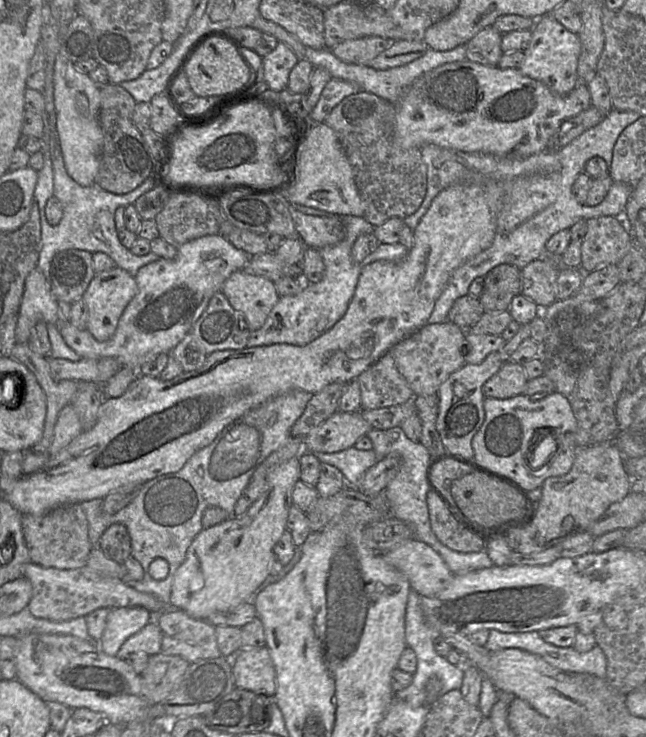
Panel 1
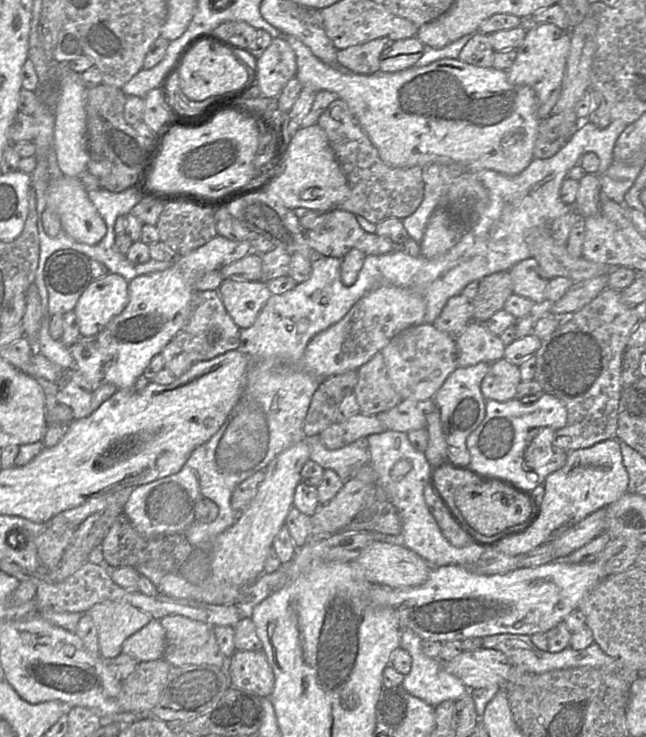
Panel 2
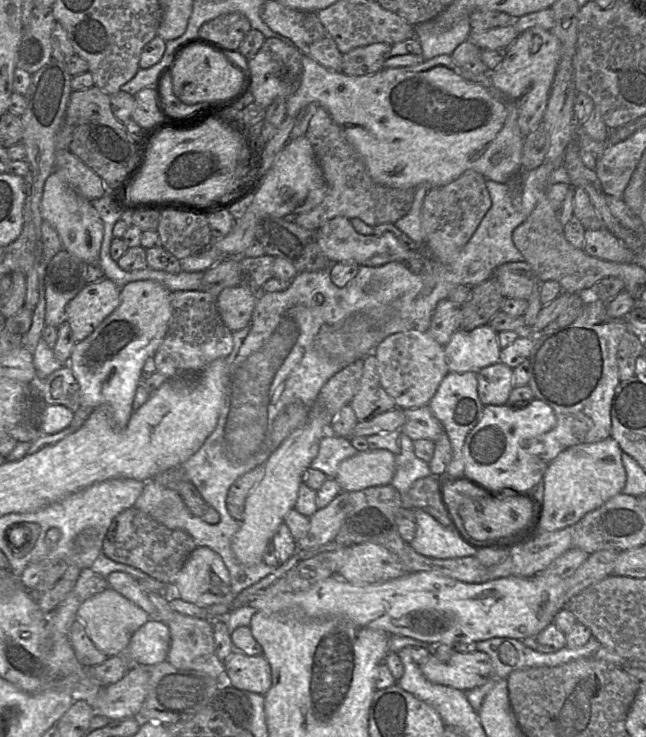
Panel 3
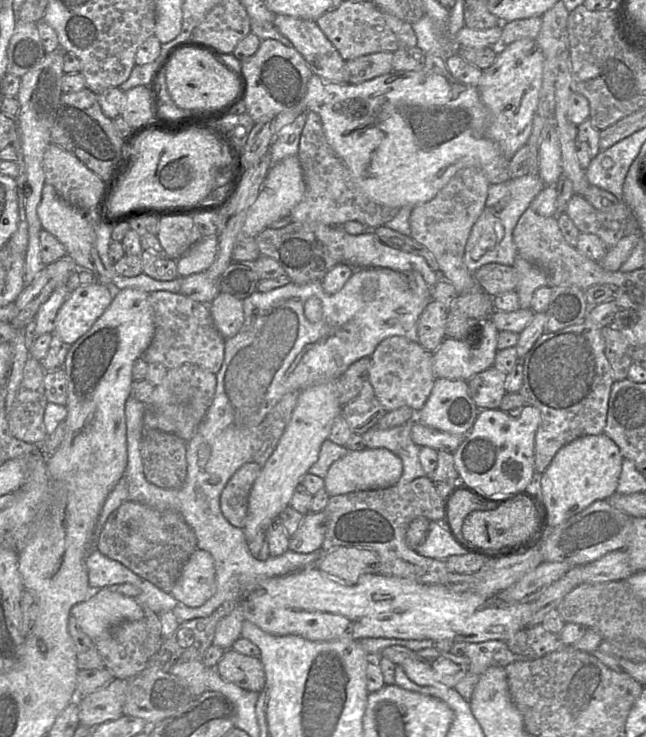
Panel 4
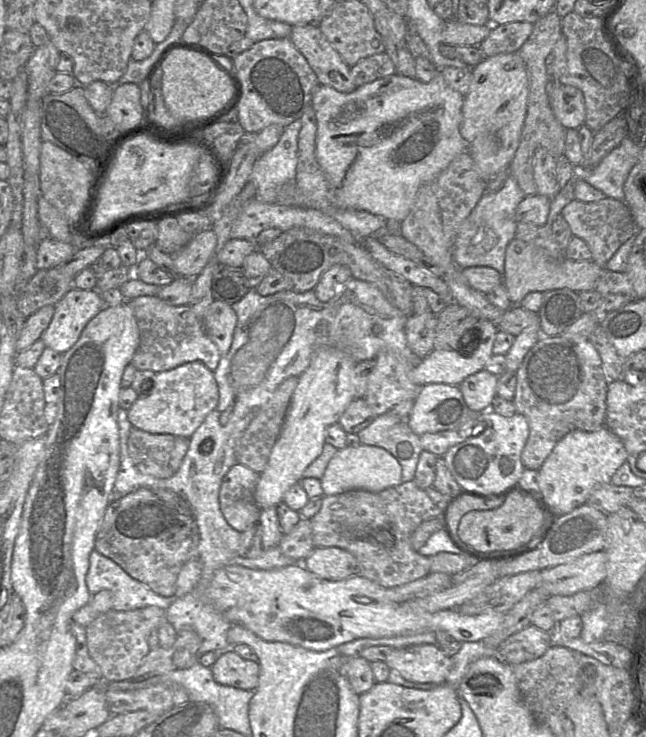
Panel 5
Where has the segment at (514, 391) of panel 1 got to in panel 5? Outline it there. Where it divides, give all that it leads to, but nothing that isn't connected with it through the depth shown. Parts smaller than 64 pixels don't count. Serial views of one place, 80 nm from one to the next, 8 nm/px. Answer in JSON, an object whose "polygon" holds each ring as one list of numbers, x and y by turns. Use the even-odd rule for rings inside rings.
{"polygon":[[484,369,468,376,458,385,467,406,474,413,481,413,491,408,497,396,498,379,499,376]]}

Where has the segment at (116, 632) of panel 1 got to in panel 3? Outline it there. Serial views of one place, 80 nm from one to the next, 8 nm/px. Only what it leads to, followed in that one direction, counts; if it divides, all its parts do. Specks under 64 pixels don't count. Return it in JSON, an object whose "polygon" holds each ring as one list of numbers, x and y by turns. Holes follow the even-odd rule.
{"polygon":[[110,586,81,603,77,610,77,618,83,622,85,631,95,647,107,657,117,656,125,650,132,635,150,620,143,609]]}

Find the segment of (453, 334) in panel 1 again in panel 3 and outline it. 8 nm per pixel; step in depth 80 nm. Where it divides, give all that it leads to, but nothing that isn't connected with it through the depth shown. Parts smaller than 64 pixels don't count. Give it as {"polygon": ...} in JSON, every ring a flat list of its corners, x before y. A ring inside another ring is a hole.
{"polygon":[[417,330,392,334,385,338,372,352,377,359,377,370,383,389,402,410,427,405,440,383,449,373,444,346,431,335]]}

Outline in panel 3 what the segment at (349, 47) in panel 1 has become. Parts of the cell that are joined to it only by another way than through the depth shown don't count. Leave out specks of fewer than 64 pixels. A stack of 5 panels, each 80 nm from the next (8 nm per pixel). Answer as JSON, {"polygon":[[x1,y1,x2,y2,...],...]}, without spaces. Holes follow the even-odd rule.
{"polygon":[[376,43,352,49,342,57,342,72,349,76,371,75,384,69,392,45]]}

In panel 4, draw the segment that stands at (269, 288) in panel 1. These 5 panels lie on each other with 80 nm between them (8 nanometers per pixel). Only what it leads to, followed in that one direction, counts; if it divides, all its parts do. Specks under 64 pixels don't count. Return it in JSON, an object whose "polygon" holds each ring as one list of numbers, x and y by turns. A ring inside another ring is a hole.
{"polygon":[[219,293,209,304,209,309,219,333,225,340,236,335,243,326,243,300,227,293]]}

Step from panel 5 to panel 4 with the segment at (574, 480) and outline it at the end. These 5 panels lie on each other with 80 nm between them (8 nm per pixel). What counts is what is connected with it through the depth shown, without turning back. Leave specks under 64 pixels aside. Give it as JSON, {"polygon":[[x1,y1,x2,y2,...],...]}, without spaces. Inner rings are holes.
{"polygon":[[604,433,581,436,563,446,541,473,542,501,547,509,549,528,556,527,583,511,593,502,609,499,617,491,623,455,616,443]]}

